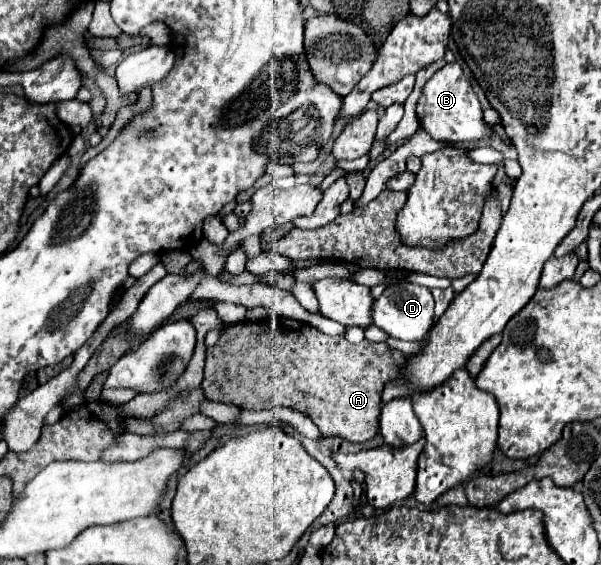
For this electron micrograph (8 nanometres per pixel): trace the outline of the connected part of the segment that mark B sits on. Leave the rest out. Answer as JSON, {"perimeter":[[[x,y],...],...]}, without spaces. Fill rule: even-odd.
{"perimeter":[[[446,64],[440,68],[424,86],[424,92],[418,100],[416,114],[420,126],[434,138],[442,142],[474,142],[484,138],[490,128],[482,118],[482,106],[478,96],[474,94],[468,78],[464,76],[460,64]]]}

